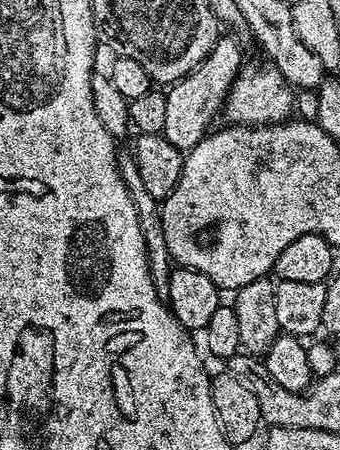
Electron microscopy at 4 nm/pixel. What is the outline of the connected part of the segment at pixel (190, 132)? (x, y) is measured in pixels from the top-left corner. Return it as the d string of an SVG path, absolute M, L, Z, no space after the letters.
M222 35L212 47L212 51L195 69L165 90L168 108L164 114L161 134L168 139L168 143L172 143L172 147L189 151L207 136L208 130L215 124L214 116L217 113L219 116L225 106L226 97L230 94L232 83L243 64L244 56L242 57L237 43L232 38Z

